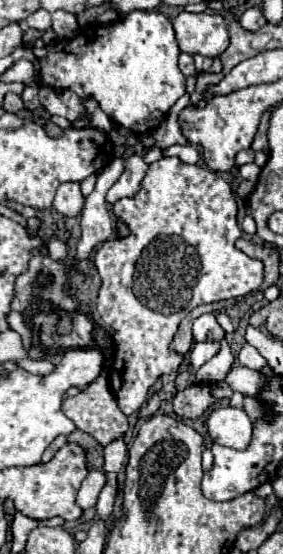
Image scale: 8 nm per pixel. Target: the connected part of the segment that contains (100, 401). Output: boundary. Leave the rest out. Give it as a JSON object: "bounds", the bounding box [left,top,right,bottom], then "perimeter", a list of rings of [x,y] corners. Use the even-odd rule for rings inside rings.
{"bounds":[62,372,128,446],"perimeter":[[[102,372],[92,384],[88,384],[82,392],[78,392],[76,396],[70,396],[62,402],[62,410],[64,414],[76,424],[76,428],[80,428],[82,432],[88,432],[90,436],[94,436],[102,446],[110,444],[114,438],[122,436],[128,430],[128,418],[126,414],[118,408],[116,396],[110,388],[110,380],[108,380],[108,372]]]}

